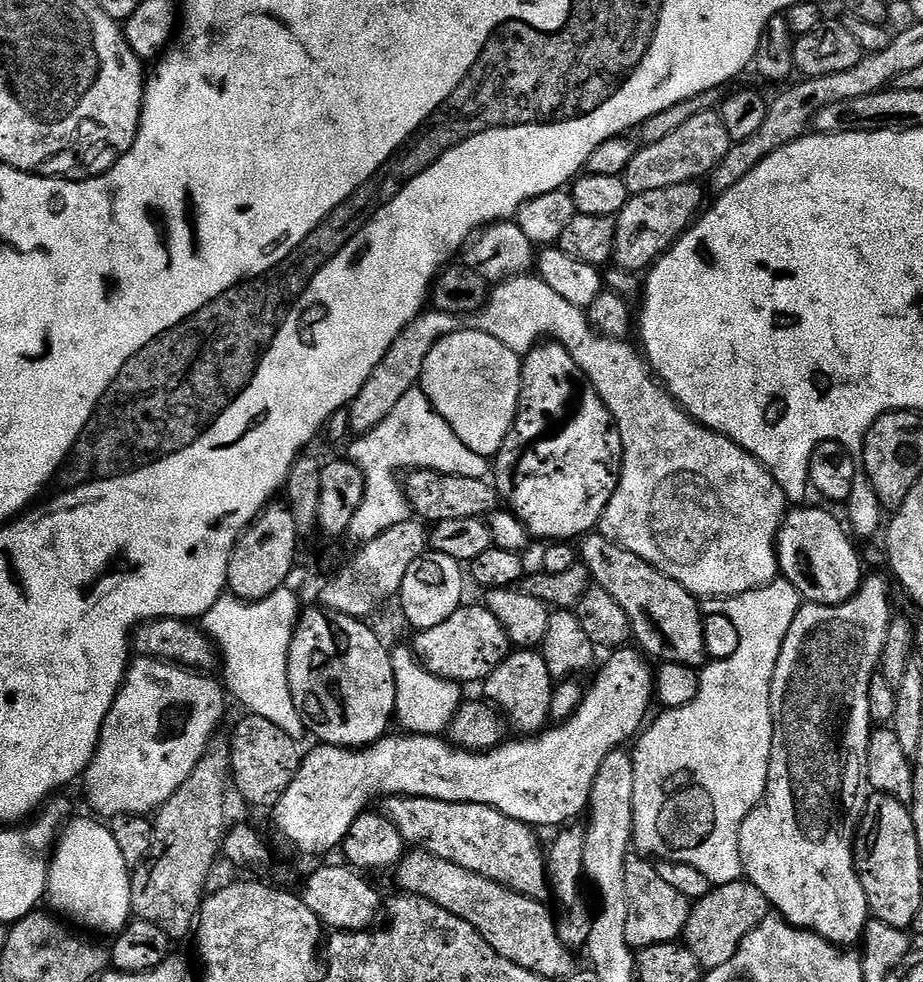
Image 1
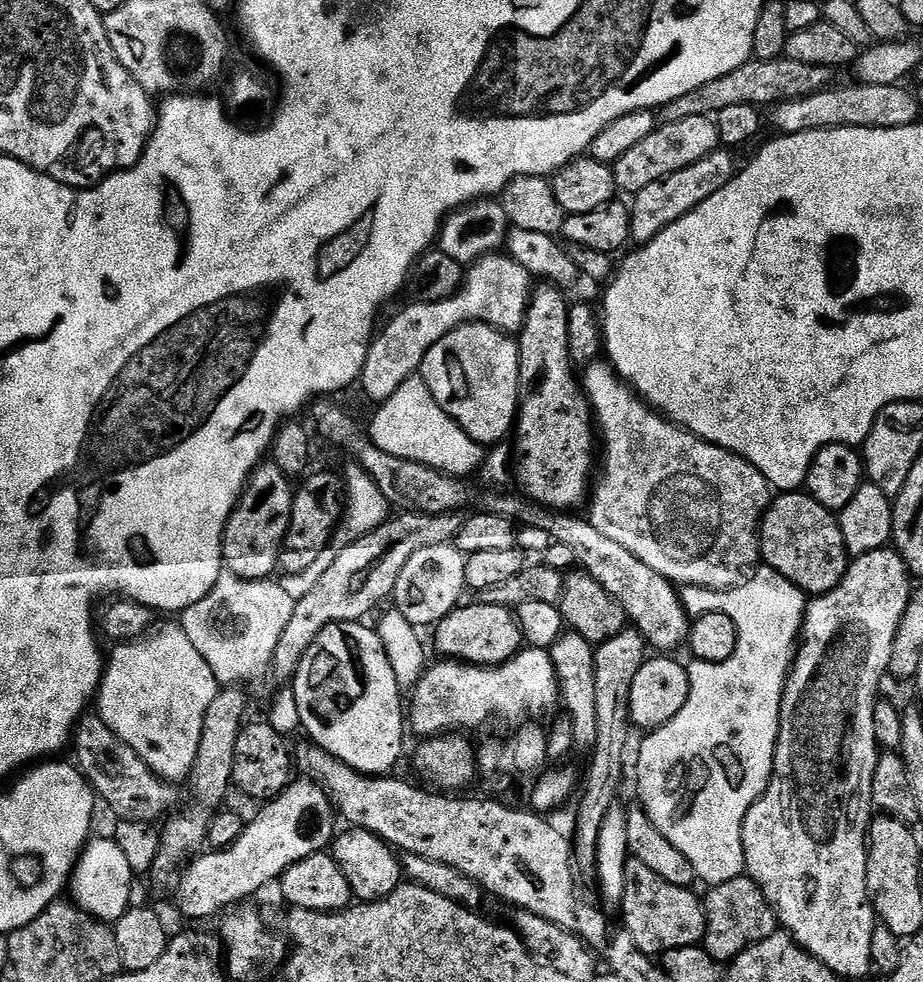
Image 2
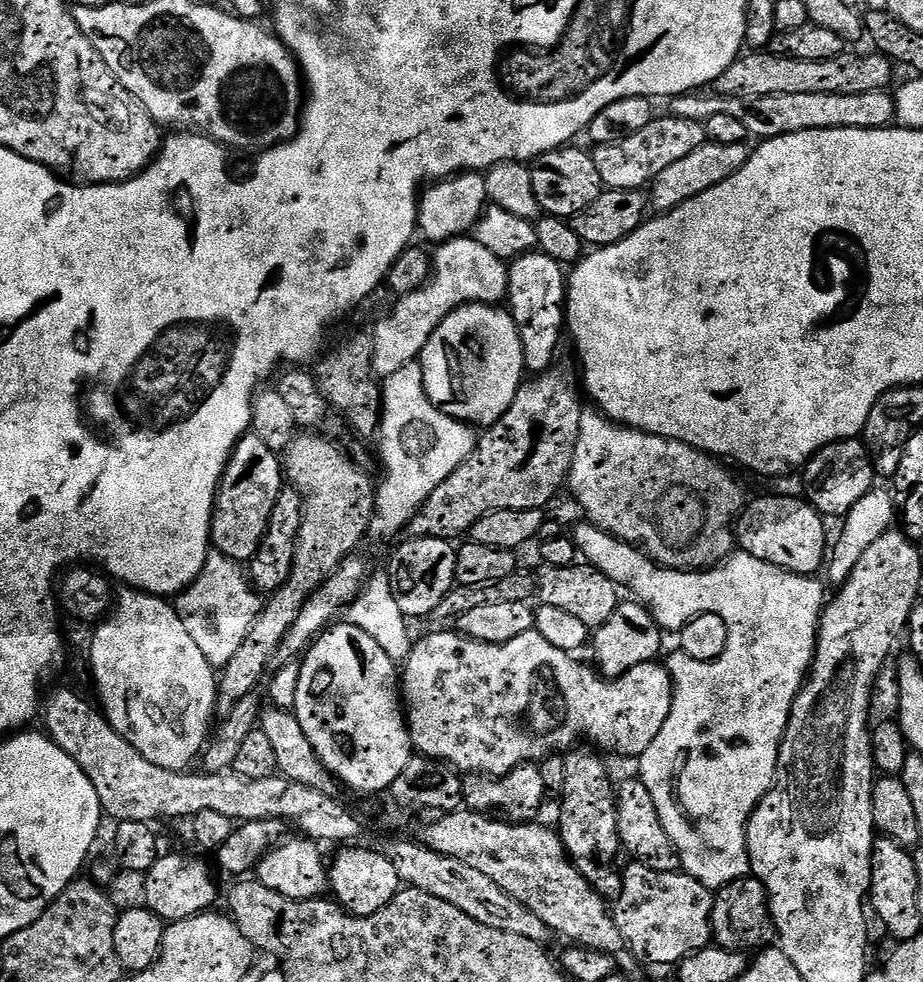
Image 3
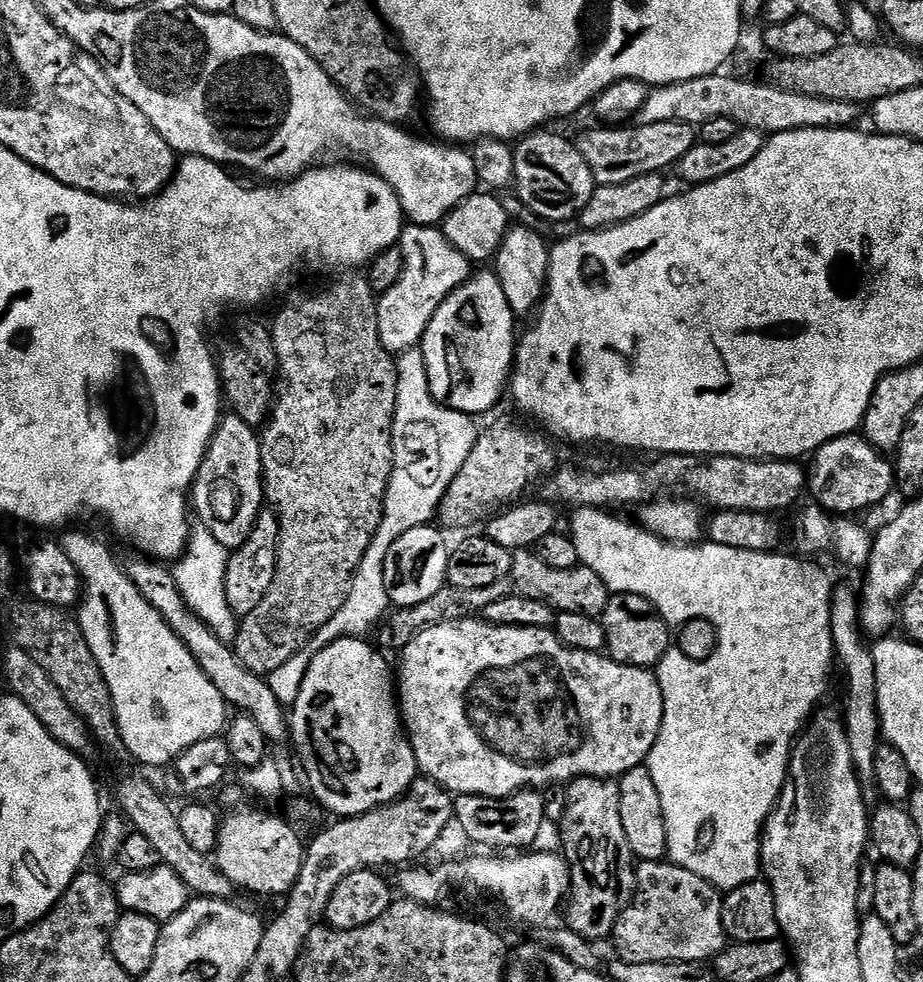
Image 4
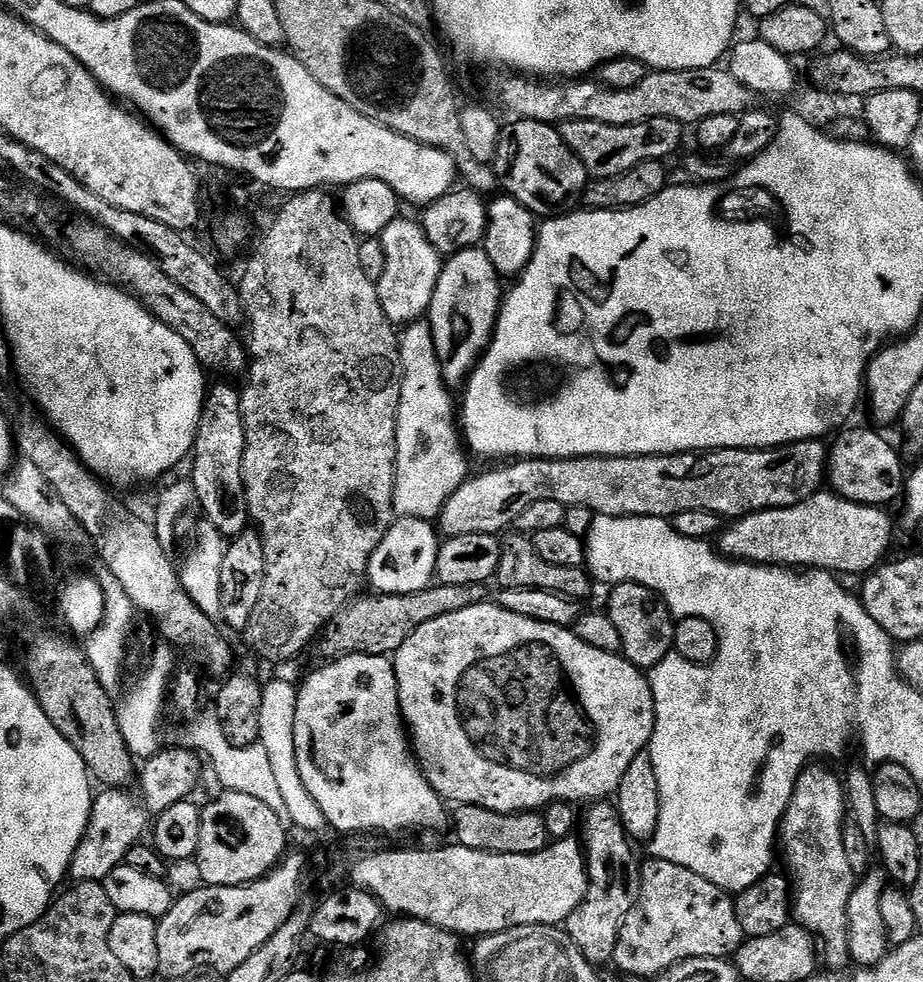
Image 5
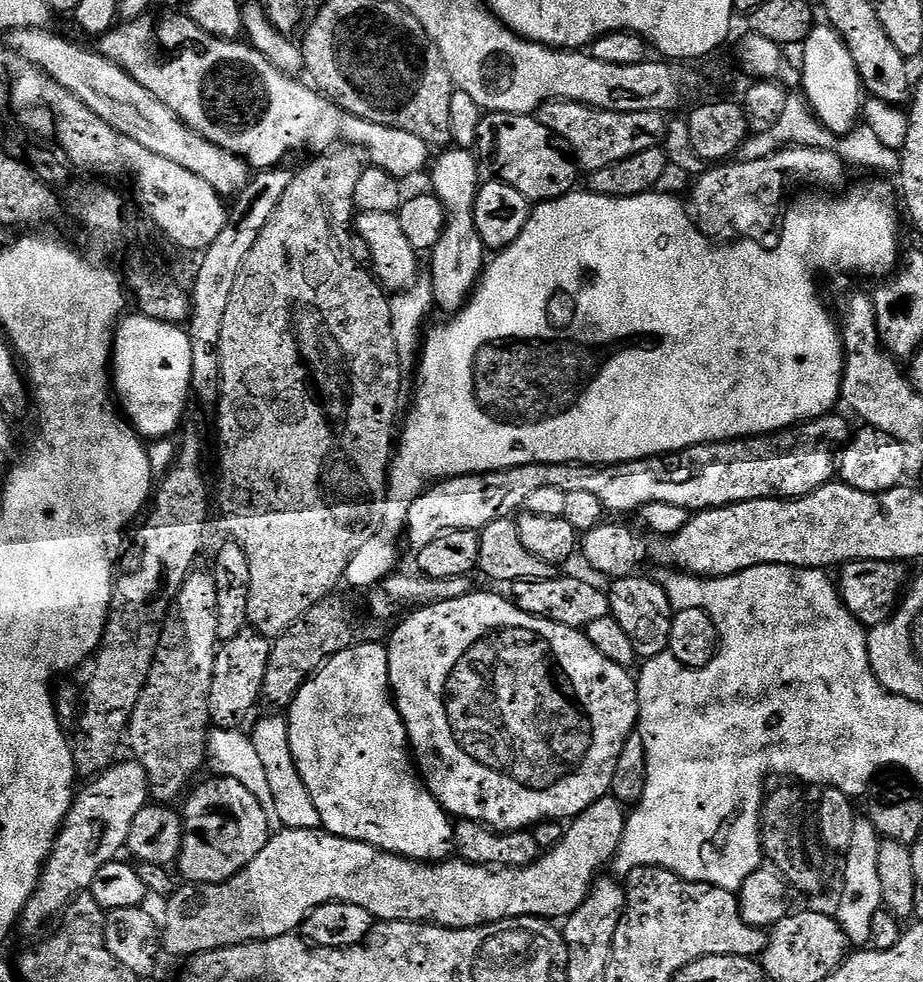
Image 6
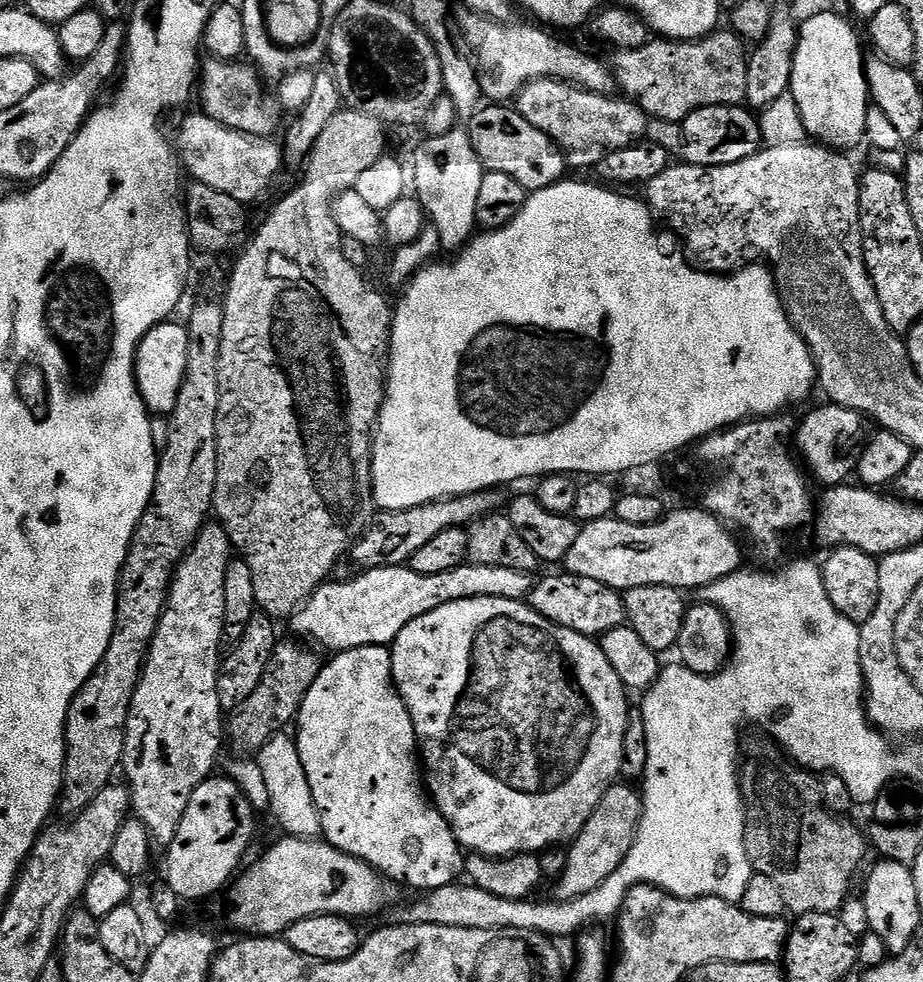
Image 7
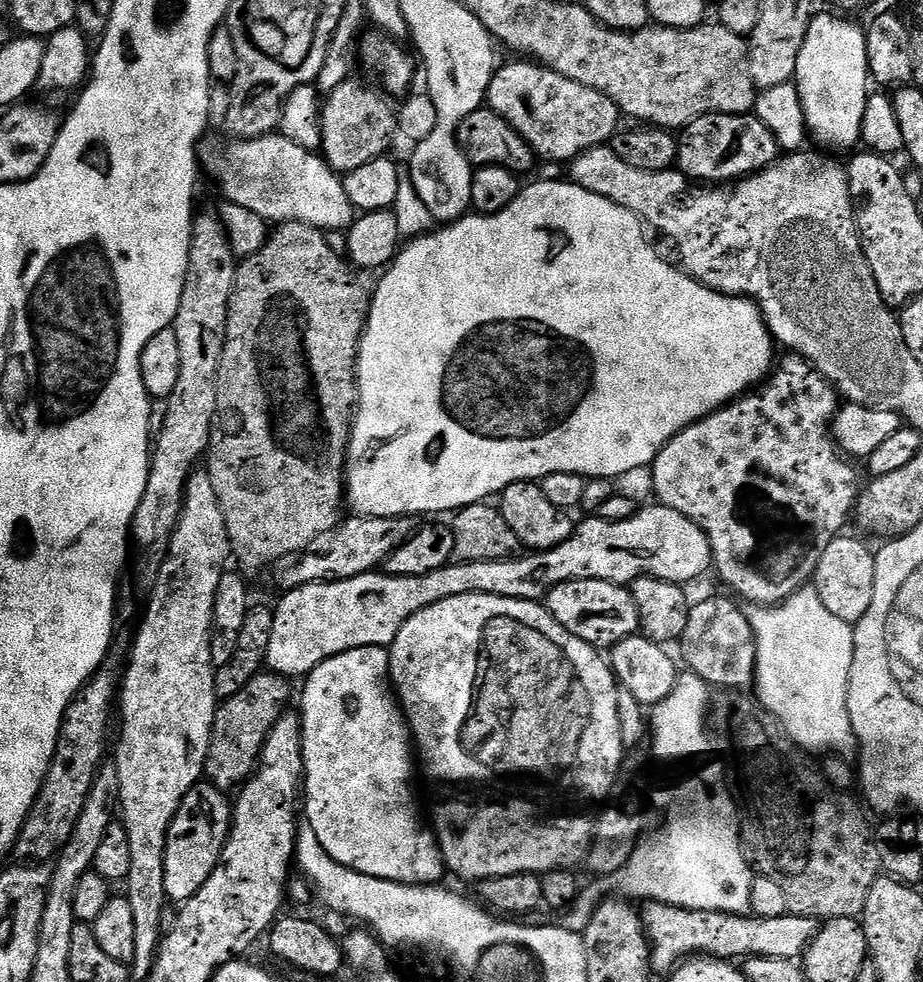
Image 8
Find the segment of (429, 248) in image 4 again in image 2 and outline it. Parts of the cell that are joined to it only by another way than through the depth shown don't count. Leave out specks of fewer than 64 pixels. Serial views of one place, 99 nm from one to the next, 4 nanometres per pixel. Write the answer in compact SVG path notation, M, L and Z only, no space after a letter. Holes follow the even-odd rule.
M493 254L482 256L475 264L471 265L464 273L464 283L460 289L450 298L422 304L419 302L409 303L409 308L404 308L384 329L381 327L375 333L374 339L369 343L368 353L364 369L360 372L359 387L364 387L364 392L375 402L382 402L402 386L409 378L419 373L426 354L434 346L434 342L440 342L450 330L461 328L463 324L488 324L500 332L509 334L519 333L524 324L524 315L528 309L528 302L532 299L534 291L534 277L530 275L518 262L514 262L507 254Z

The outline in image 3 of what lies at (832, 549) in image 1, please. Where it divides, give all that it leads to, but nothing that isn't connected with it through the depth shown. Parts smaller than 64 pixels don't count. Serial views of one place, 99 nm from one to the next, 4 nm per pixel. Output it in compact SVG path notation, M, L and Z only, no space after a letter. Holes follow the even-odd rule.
M760 496L756 501L749 503L741 512L734 529L739 551L750 554L762 562L770 562L787 572L802 574L803 576L816 576L825 567L826 557L830 552L830 536L824 529L825 517L821 516L817 508L812 507L807 500L792 496Z

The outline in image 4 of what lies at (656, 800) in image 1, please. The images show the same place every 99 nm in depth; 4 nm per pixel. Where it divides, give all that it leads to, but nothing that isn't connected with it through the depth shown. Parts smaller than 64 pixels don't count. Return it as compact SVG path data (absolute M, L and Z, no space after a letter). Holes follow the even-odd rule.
M578 508L571 513L572 520L572 541L574 546L578 549L578 558L580 564L585 568L594 570L594 574L598 574L598 578L602 578L602 582L606 582L609 593L615 594L618 592L625 592L626 594L638 594L639 596L646 597L647 600L653 602L661 602L660 600L673 600L676 604L684 604L684 616L688 618L717 618L718 619L718 631L720 634L720 640L716 643L716 653L708 660L691 660L686 658L686 654L682 654L678 650L669 650L660 660L660 663L655 665L654 671L656 674L656 680L660 683L660 689L662 690L662 702L664 703L664 713L662 714L662 726L660 727L660 733L658 738L654 742L654 746L650 750L648 759L646 761L646 767L650 770L650 778L654 778L654 786L658 786L658 798L662 798L662 810L664 811L664 817L666 818L666 834L668 835L668 854L667 859L671 863L682 866L686 870L690 870L690 874L698 874L698 878L702 878L706 882L710 882L713 886L721 890L731 890L742 886L746 882L757 879L761 875L762 869L760 866L760 842L762 839L762 829L768 816L772 813L773 808L776 807L776 801L780 799L780 792L784 789L784 784L788 781L788 763L792 757L792 745L795 744L797 736L804 731L804 725L812 719L814 713L817 711L820 699L828 692L828 683L832 680L832 666L834 668L834 653L832 646L831 626L830 626L830 604L832 589L834 585L833 578L827 576L822 569L816 564L811 564L811 559L801 558L796 556L779 556L779 551L773 550L770 552L755 552L754 550L738 550L737 548L731 548L730 546L718 546L711 542L697 542L694 544L672 544L669 540L663 540L660 536L654 535L652 532L647 532L646 529L639 523L633 522L631 524L628 520L619 520L616 516L611 516L613 513L608 510L601 510L599 508Z

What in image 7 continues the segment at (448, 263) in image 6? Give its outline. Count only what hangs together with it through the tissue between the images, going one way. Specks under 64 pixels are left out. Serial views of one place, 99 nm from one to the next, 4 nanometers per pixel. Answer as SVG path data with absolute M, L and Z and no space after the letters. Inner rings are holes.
M453 126L446 134L428 136L425 141L412 160L412 168L410 164L410 184L416 187L414 196L438 230L441 249L463 249L478 228L478 190L482 188L485 170L463 127Z

